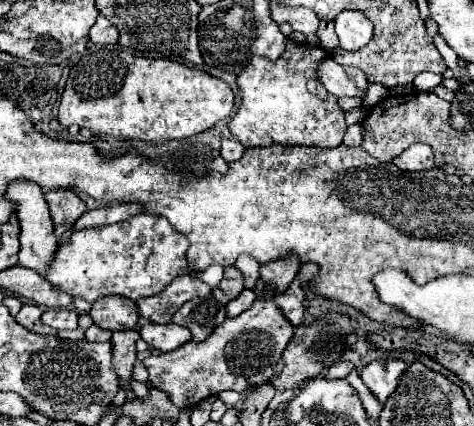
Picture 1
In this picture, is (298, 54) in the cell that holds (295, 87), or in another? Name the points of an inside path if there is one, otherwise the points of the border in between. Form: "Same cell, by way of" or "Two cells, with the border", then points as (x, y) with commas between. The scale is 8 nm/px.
Same cell, by way of (292, 66)

